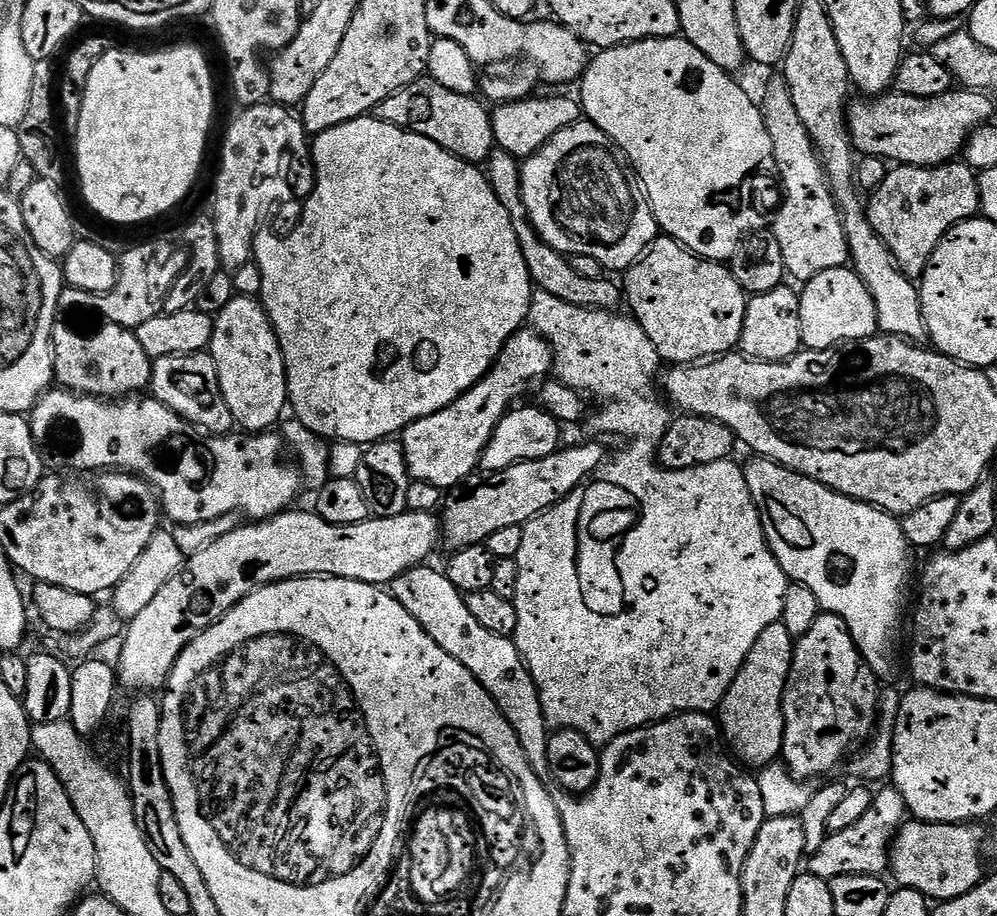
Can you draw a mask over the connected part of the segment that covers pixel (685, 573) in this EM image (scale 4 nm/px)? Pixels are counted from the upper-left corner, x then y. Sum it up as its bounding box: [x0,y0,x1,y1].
[514,290,790,746]

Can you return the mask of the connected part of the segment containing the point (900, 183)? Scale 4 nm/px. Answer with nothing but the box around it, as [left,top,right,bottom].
[866,162,980,281]

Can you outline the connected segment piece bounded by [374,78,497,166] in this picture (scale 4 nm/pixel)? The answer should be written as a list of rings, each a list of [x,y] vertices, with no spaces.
[[[421,78],[390,94],[390,98],[375,108],[374,115],[382,122],[405,128],[407,132],[422,134],[422,138],[438,142],[442,150],[480,166],[483,160],[485,163],[491,157],[497,145],[489,109],[484,109],[485,105],[476,99],[475,95],[454,93],[431,78]]]

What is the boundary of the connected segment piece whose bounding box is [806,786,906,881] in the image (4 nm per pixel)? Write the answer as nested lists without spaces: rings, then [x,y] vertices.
[[[895,786],[884,787],[888,788],[873,795],[870,810],[866,810],[865,816],[859,822],[854,822],[850,830],[828,833],[826,842],[822,842],[822,846],[818,846],[818,850],[807,857],[807,871],[826,881],[846,874],[883,877],[889,871],[890,849],[897,832],[905,823],[906,809],[898,789]]]

